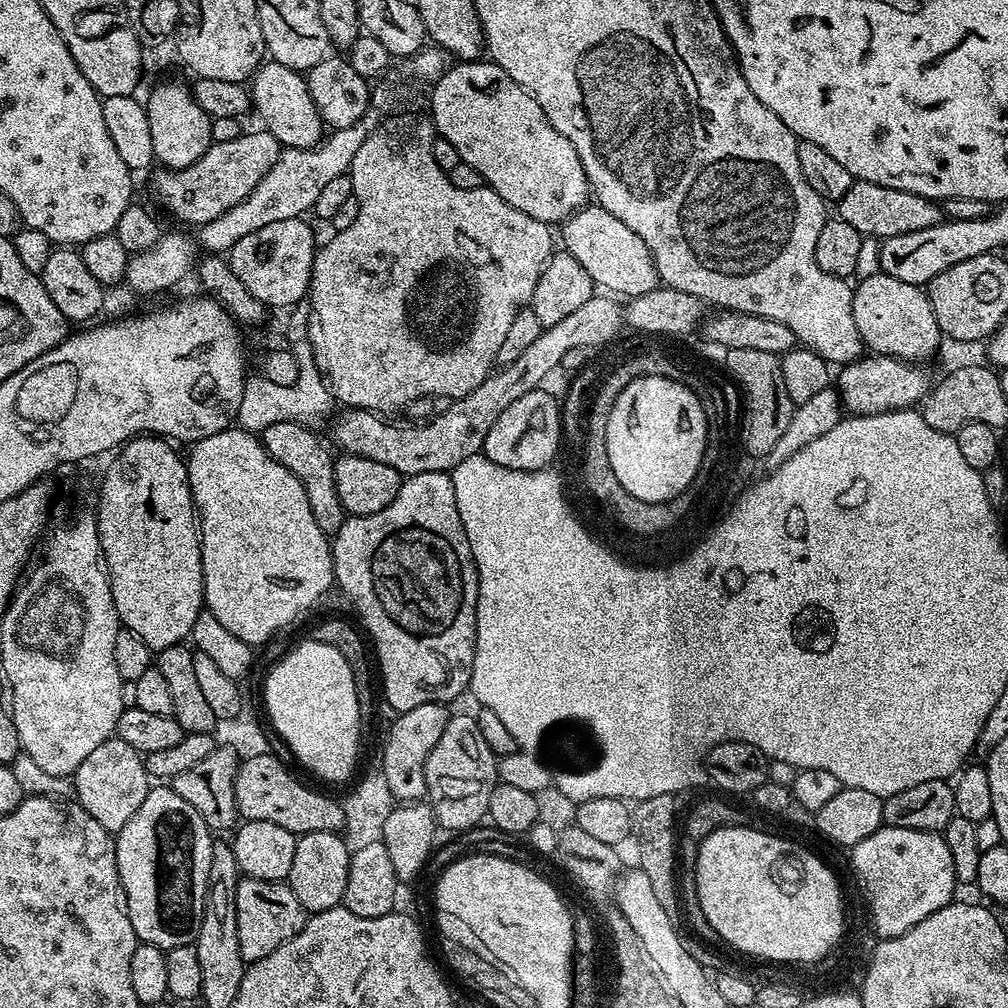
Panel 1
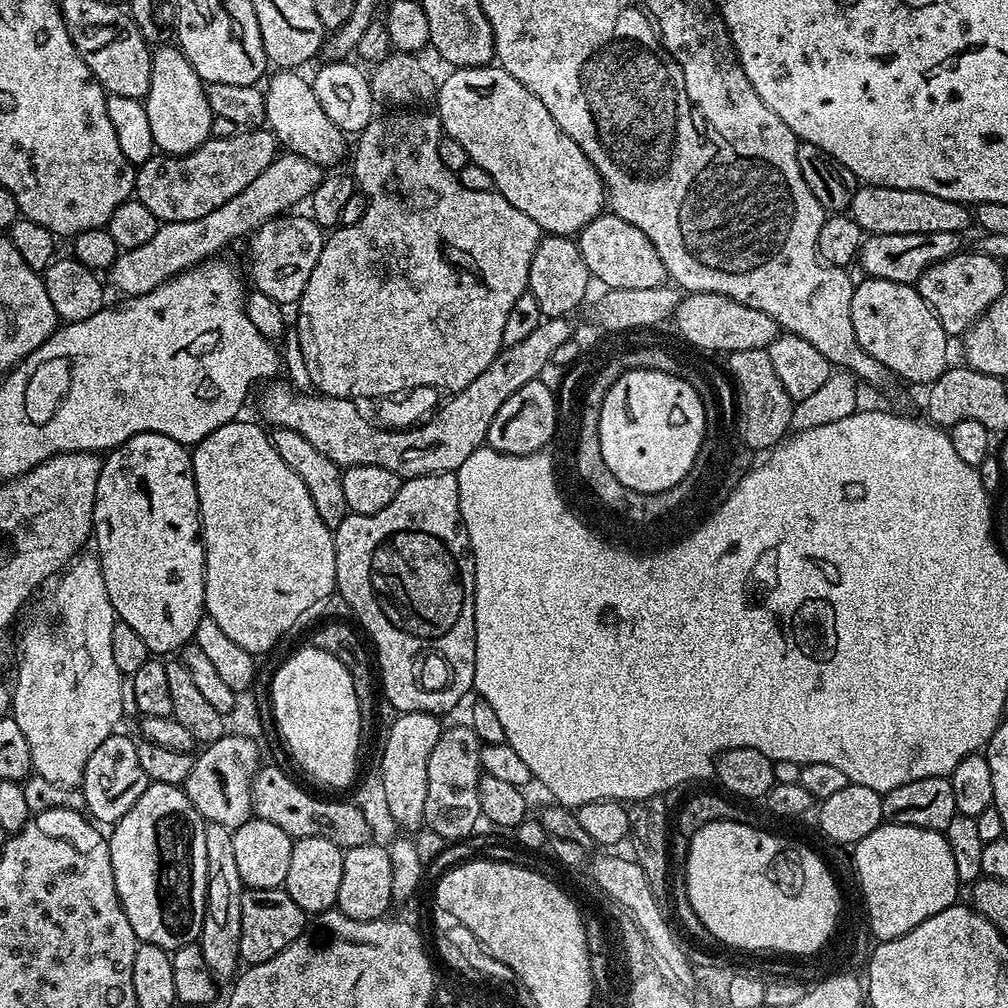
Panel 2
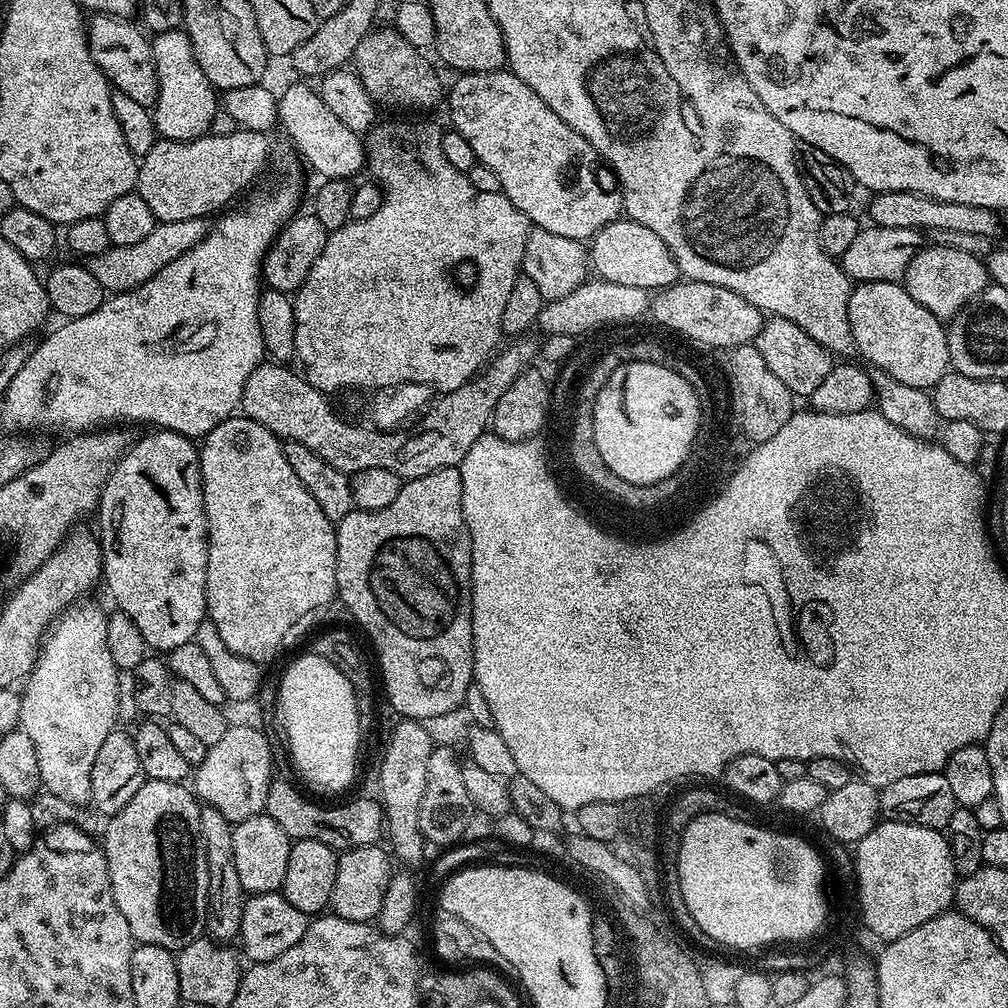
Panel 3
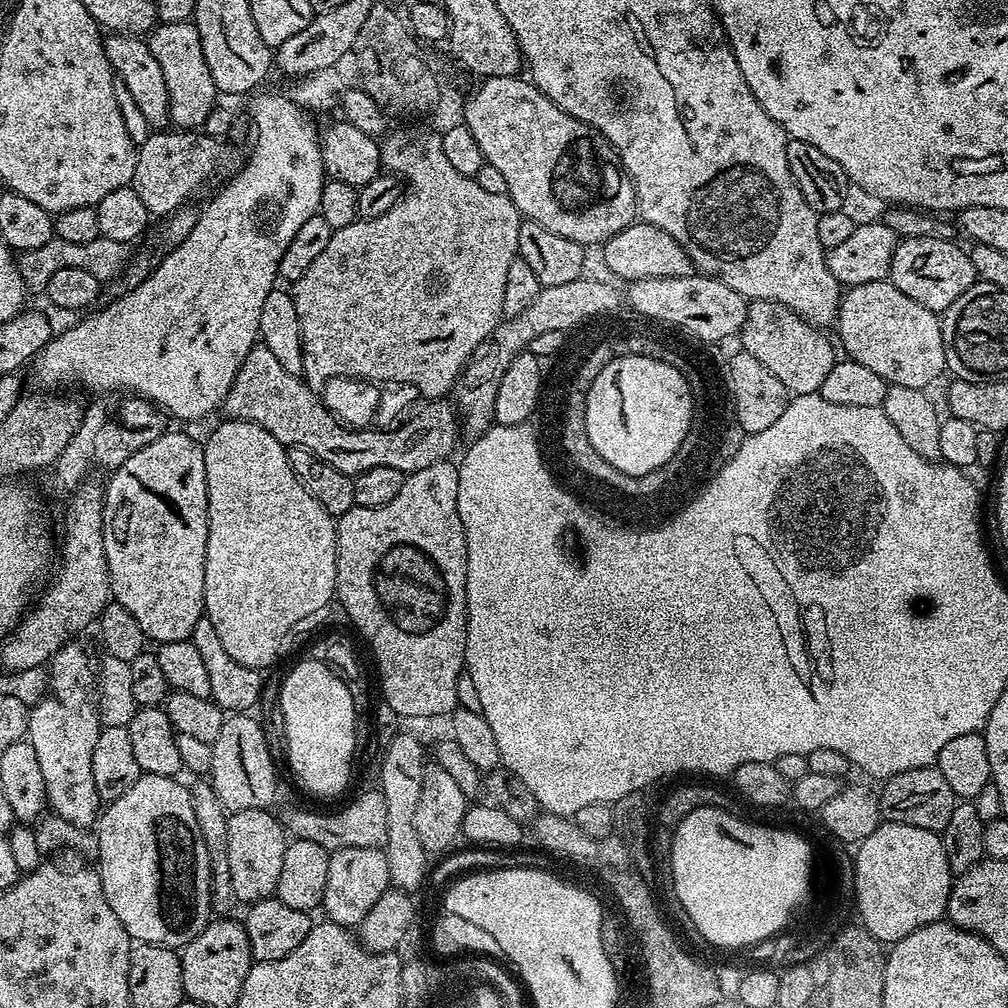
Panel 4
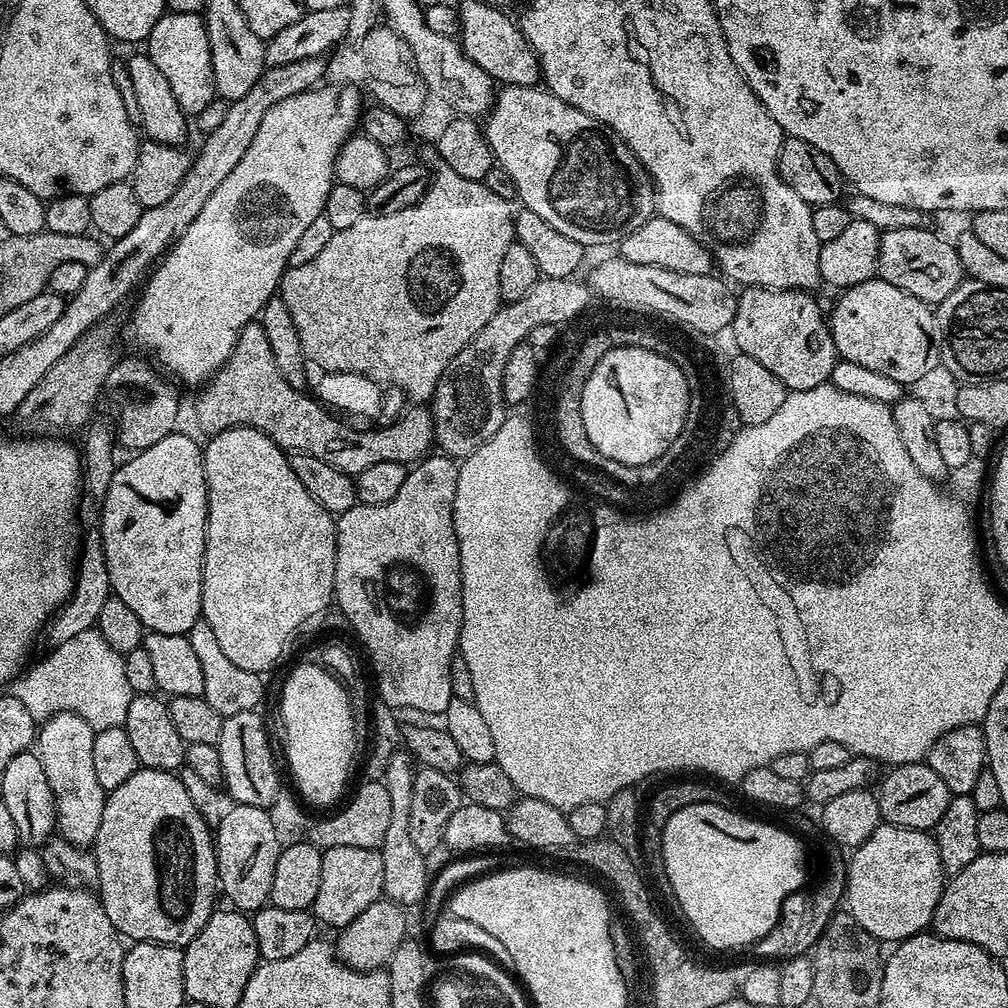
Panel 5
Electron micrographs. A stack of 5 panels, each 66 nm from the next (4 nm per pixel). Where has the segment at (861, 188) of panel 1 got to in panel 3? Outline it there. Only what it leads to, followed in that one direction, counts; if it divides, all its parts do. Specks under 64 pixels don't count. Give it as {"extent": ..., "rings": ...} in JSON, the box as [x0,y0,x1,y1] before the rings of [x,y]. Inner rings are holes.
{"extent":[868,192,1001,241],"rings":[[[877,192],[868,204],[868,216],[878,228],[914,228],[917,230],[958,230],[959,233],[985,235],[995,241],[1000,232],[1001,217],[990,208],[966,206],[962,202],[931,200],[913,192]]]}

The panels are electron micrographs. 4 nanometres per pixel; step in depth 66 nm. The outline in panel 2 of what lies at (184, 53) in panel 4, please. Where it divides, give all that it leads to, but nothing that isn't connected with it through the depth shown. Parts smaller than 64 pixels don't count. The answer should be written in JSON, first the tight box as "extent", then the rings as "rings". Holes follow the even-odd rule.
{"extent":[144,42,212,156],"rings":[[[172,42],[159,45],[152,53],[150,66],[150,90],[144,97],[146,119],[154,134],[157,149],[166,156],[185,156],[202,146],[212,136],[212,111],[208,90],[198,78],[194,66]]]}

